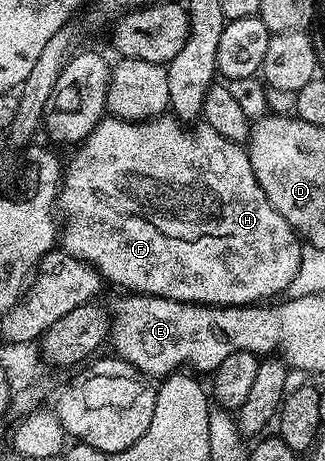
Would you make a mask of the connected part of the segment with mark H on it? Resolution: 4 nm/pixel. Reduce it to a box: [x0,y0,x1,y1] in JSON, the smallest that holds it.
[59,114,304,306]

